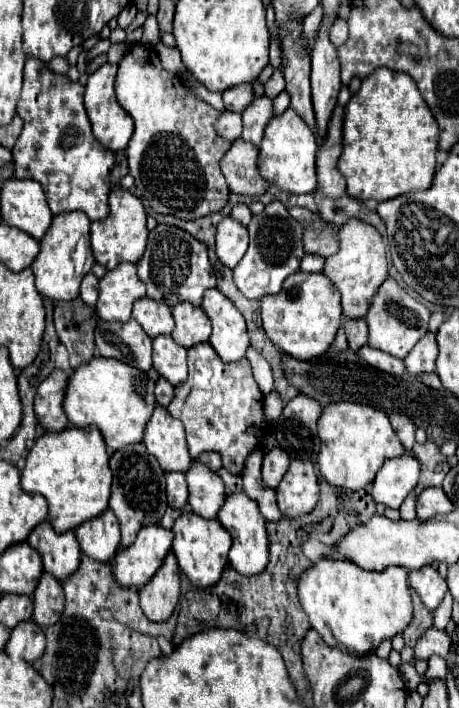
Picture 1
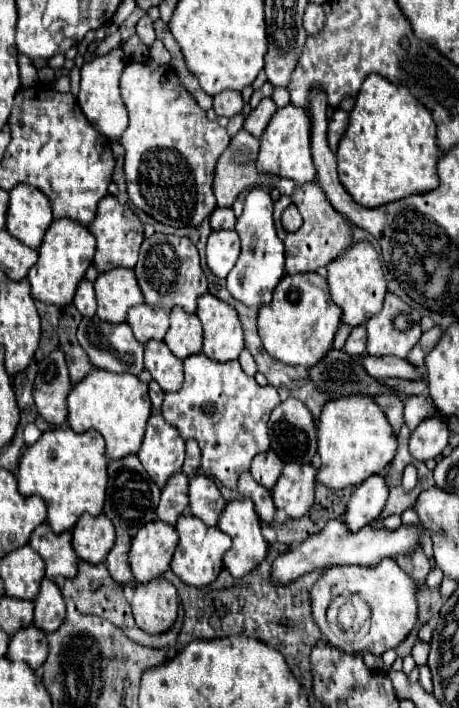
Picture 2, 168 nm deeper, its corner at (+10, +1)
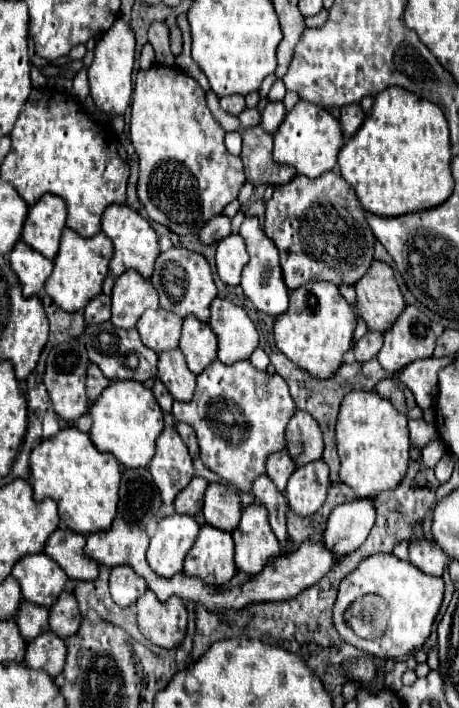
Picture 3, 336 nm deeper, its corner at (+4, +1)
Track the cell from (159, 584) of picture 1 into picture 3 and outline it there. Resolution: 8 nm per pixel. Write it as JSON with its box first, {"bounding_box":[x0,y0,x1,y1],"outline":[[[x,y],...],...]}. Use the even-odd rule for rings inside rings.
{"bounding_box":[136,589,188,649],"outline":[[[150,589],[136,601],[136,617],[142,635],[158,647],[174,649],[182,643],[188,627],[186,603],[178,597],[160,601]]]}

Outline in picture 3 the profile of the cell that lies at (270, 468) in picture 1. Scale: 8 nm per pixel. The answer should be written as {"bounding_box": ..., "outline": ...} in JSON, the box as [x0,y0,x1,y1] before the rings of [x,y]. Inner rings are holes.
{"bounding_box":[266,451,296,491],"outline":[[[284,451],[272,453],[268,457],[268,461],[266,461],[266,475],[274,481],[274,485],[278,487],[278,491],[284,491],[286,489],[286,483],[288,483],[290,475],[294,471],[296,471],[296,463]]]}

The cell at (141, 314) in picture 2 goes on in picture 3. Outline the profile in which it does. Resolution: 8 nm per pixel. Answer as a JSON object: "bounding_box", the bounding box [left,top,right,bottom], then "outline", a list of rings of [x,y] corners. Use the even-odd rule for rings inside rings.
{"bounding_box":[136,309,182,353],"outline":[[[148,309],[138,325],[136,325],[142,343],[148,349],[154,349],[154,353],[164,353],[178,347],[180,331],[182,331],[182,317],[178,317],[172,311],[166,309]]]}

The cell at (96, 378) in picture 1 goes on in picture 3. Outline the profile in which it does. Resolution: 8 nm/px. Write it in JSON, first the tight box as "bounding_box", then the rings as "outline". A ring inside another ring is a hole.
{"bounding_box":[90,381,164,467],"outline":[[[112,381],[108,385],[108,389],[102,391],[100,399],[90,407],[90,415],[94,419],[92,429],[90,429],[90,437],[96,445],[96,449],[100,453],[112,453],[120,465],[124,467],[148,467],[148,463],[154,457],[154,445],[156,439],[160,437],[162,429],[164,429],[164,417],[162,417],[162,409],[156,405],[156,399],[152,395],[150,389],[146,389],[142,383],[138,381]]]}

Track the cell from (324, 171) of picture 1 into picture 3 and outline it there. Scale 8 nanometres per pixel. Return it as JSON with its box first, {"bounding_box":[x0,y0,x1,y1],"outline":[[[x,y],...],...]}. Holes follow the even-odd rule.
{"bounding_box":[340,103,364,139],"outline":[[[358,103],[356,105],[346,105],[342,109],[342,115],[340,115],[340,125],[342,125],[342,131],[344,131],[344,139],[350,139],[358,131],[362,121],[364,121],[362,107]]]}

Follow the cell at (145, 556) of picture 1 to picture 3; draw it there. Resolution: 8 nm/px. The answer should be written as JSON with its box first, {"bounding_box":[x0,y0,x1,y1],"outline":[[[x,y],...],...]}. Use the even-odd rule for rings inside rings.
{"bounding_box":[148,515,200,577],"outline":[[[170,515],[164,517],[150,539],[148,545],[148,563],[150,567],[162,575],[172,577],[182,571],[184,557],[192,549],[198,537],[200,525],[190,515]]]}

